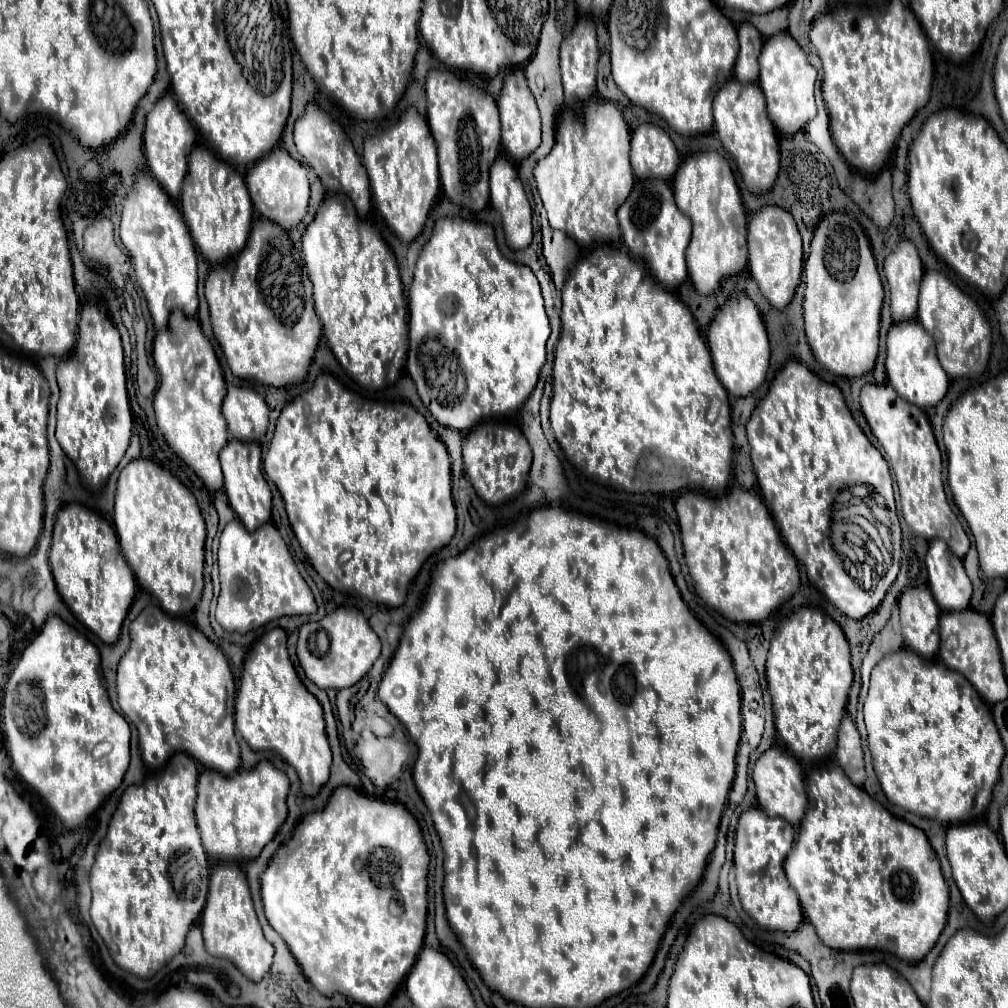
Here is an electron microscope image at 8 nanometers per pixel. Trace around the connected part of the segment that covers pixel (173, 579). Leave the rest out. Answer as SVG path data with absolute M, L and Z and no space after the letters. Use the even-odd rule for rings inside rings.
M136 459L122 469L118 479L114 529L120 539L122 553L128 565L132 567L138 583L160 601L162 609L172 617L184 617L184 613L194 611L200 593L204 589L204 541L206 541L206 523L202 519L196 497L170 471L162 469L150 459Z

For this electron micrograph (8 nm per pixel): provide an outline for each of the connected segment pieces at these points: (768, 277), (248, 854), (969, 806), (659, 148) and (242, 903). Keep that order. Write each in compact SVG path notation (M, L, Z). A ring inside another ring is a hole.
M766 205L752 213L748 221L748 269L762 295L776 309L784 309L792 301L802 275L802 237L790 213L774 205Z
M260 761L254 769L234 775L206 771L198 779L196 823L208 857L214 859L256 859L264 845L276 835L286 819L286 797L290 781L284 771L270 761Z
M902 647L884 655L872 669L870 691L864 703L864 721L874 771L888 801L906 811L928 819L938 819L946 825L976 821L986 813L994 785L1000 779L1004 745L1000 743L1000 733L992 723L988 705L980 699L968 679L956 671L950 671L942 663L926 663L930 661Z
M642 123L632 131L630 163L638 179L670 181L678 167L678 151L662 127Z
M220 863L212 867L208 899L206 899L200 927L204 933L204 943L208 953L230 959L248 979L260 981L264 973L270 969L274 947L264 939L262 927L254 911L246 875L236 863Z

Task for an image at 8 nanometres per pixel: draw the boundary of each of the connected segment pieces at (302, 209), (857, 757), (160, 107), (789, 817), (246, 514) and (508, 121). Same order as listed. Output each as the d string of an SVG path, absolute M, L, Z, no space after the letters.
M274 147L264 159L254 163L250 167L250 173L246 173L246 185L252 197L254 209L258 209L262 217L282 225L284 229L292 229L306 215L308 199L310 199L308 171L302 167L300 161L292 159L284 147Z
M844 715L840 731L838 731L838 747L836 747L836 761L844 769L844 773L850 777L850 781L858 787L862 787L866 779L864 771L864 751L862 751L862 739L854 725L854 721Z
M164 95L158 99L158 103L152 107L152 111L146 117L146 131L144 131L144 153L146 153L146 165L148 171L154 175L154 179L162 185L162 189L172 197L180 197L180 187L184 181L184 175L188 171L188 155L194 147L196 131L190 123L190 119L180 111L176 99L172 95Z
M774 745L768 751L764 751L764 755L754 765L752 779L754 779L754 785L756 785L758 805L764 807L764 811L768 811L768 815L782 817L792 825L800 823L800 819L806 811L808 797L806 797L806 791L804 791L802 769L800 769L798 761L794 759L794 755L786 747Z
M230 439L220 453L220 463L224 471L224 491L228 495L230 507L236 511L240 521L248 531L256 531L260 525L268 523L272 511L270 487L262 473L262 447L258 443L244 443Z
M522 69L510 71L504 77L504 85L498 97L500 121L502 121L502 147L512 161L526 159L540 145L540 111L536 107L536 99L532 99L532 91L528 91L528 81L524 79Z

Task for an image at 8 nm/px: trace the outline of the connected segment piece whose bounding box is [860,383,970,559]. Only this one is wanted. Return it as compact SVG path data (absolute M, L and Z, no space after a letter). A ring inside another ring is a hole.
M878 383L862 387L860 405L874 437L882 445L896 475L904 521L918 537L924 537L928 541L936 537L944 539L952 553L962 559L968 553L970 539L946 499L942 483L942 455L926 413L920 411L920 407L912 407L912 403L900 399L900 395L896 395L890 385Z

